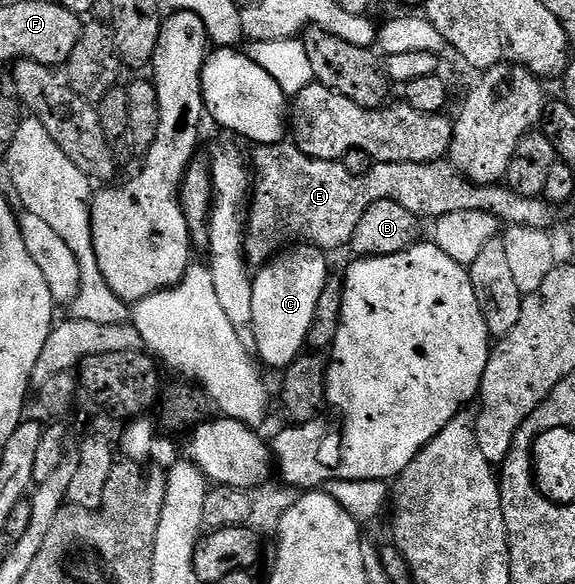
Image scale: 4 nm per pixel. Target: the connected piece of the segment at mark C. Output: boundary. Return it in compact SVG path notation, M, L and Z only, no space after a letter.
M291 246L280 251L274 259L254 273L251 281L253 286L251 329L255 335L254 349L264 365L267 363L271 368L285 370L304 351L319 299L329 288L327 256L328 253L322 248Z

